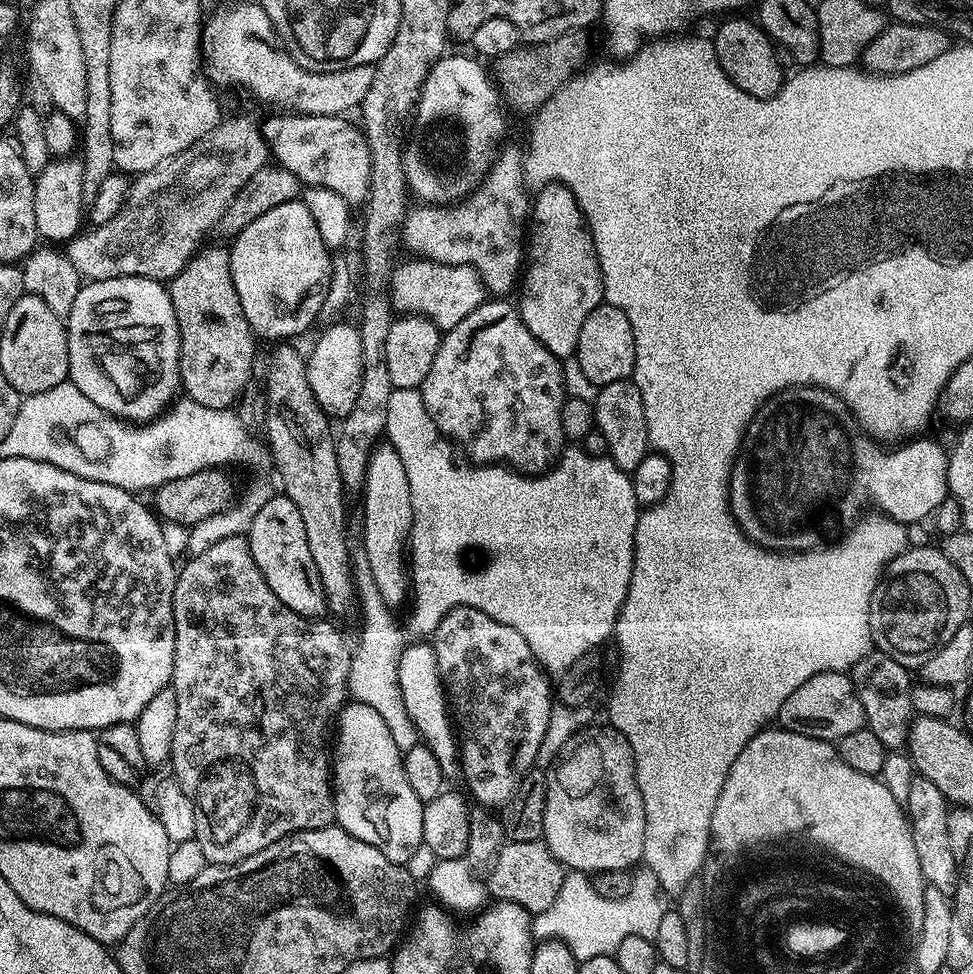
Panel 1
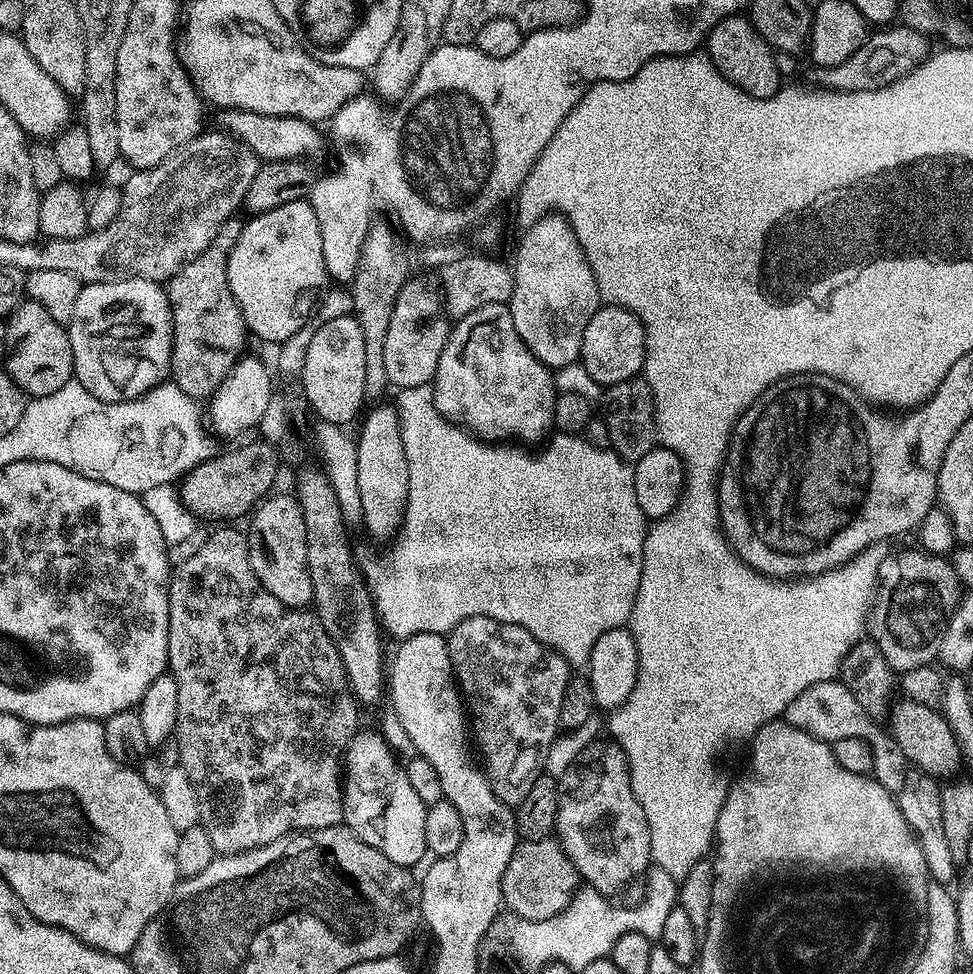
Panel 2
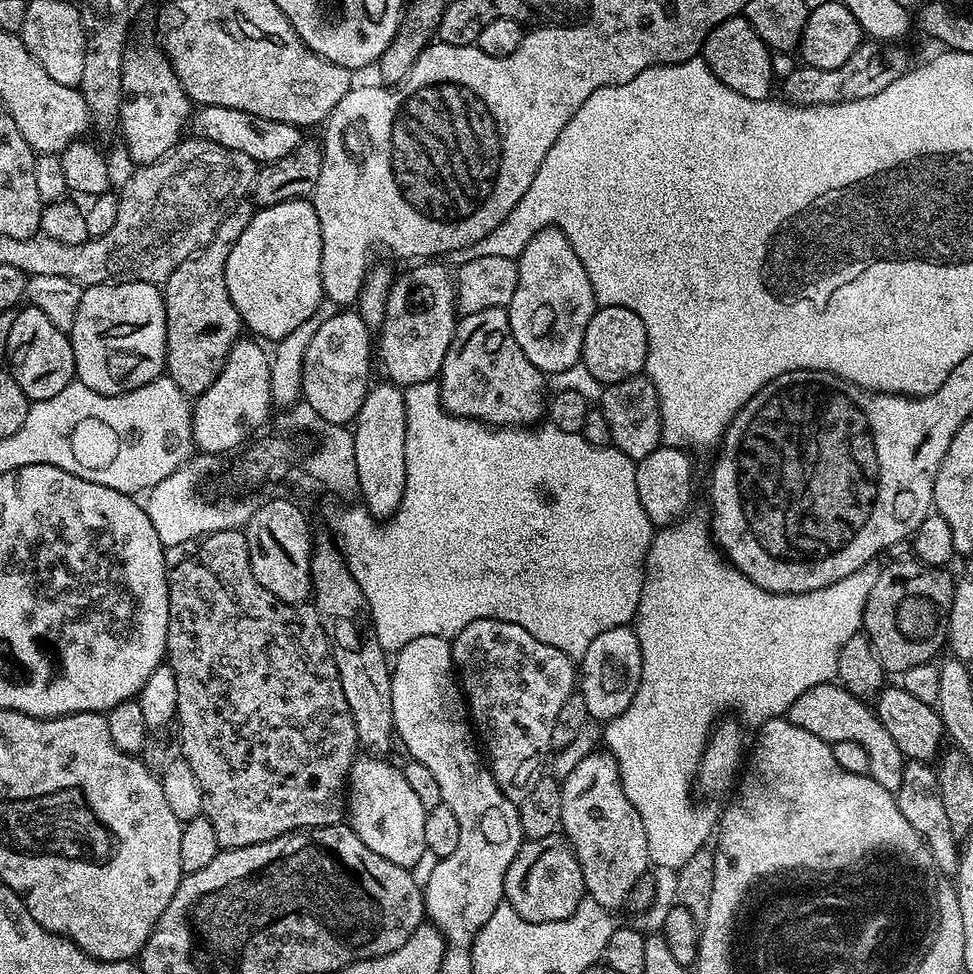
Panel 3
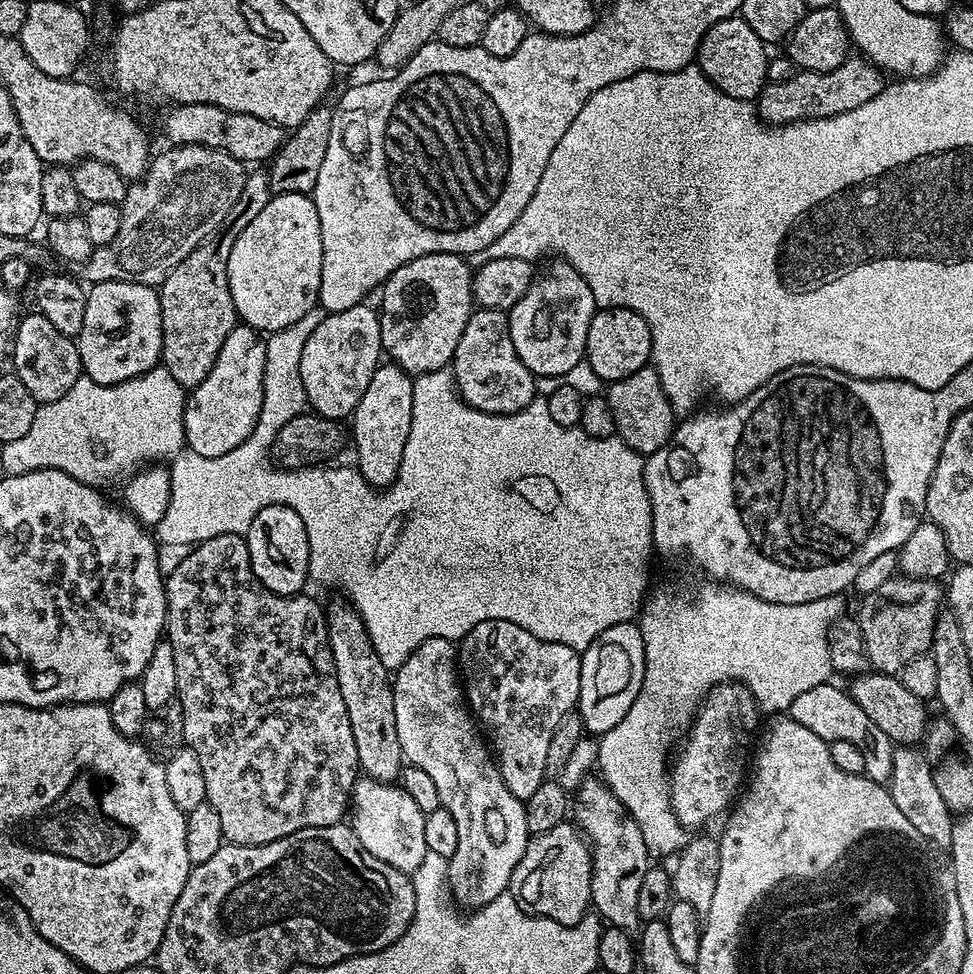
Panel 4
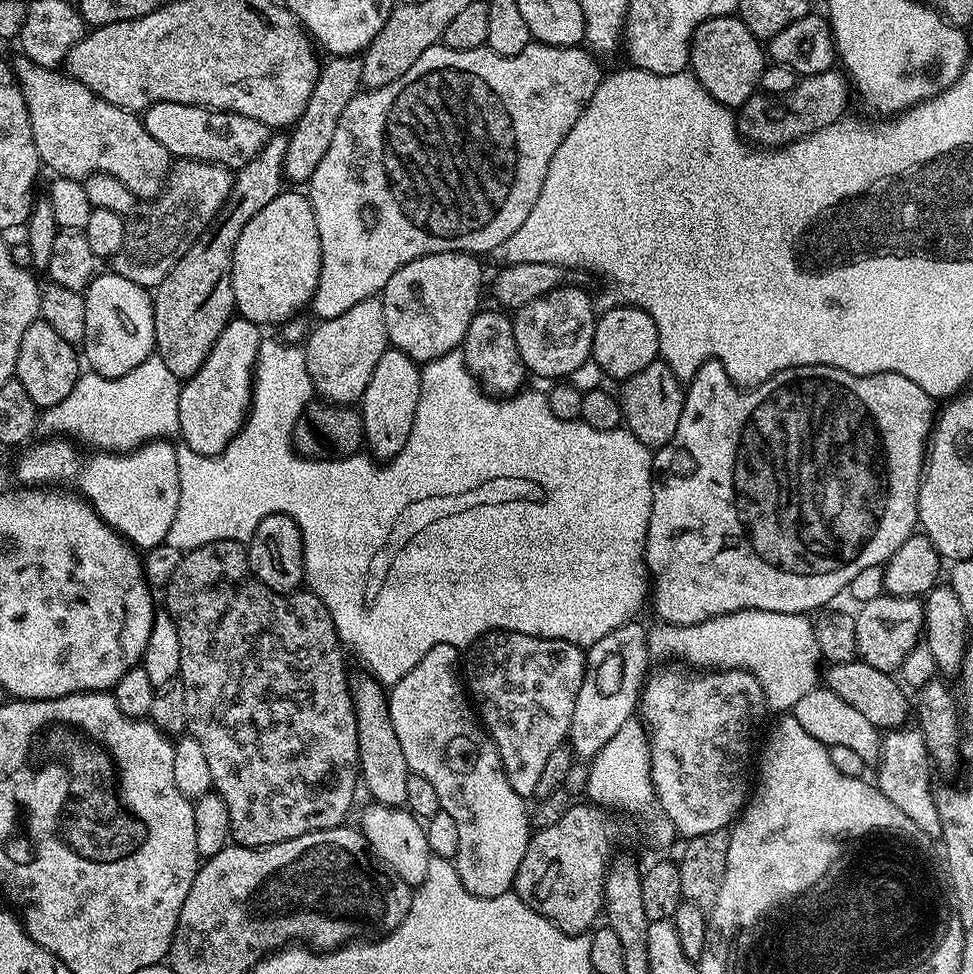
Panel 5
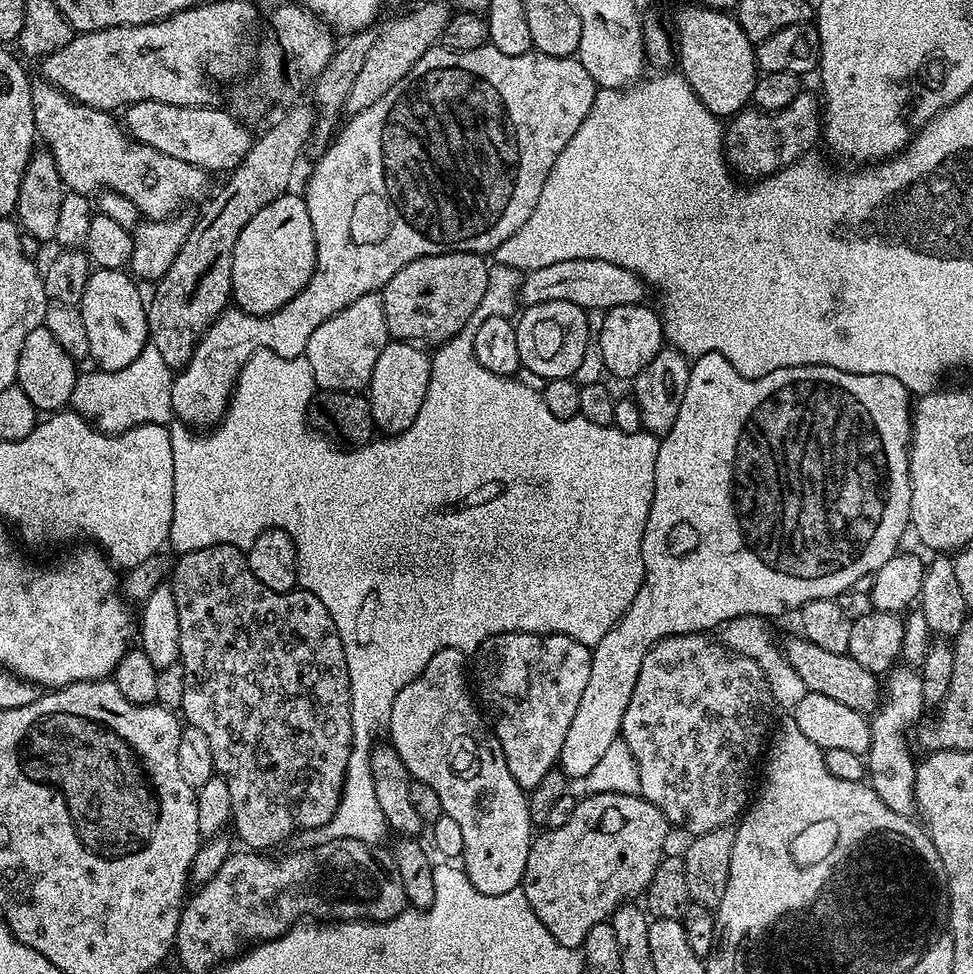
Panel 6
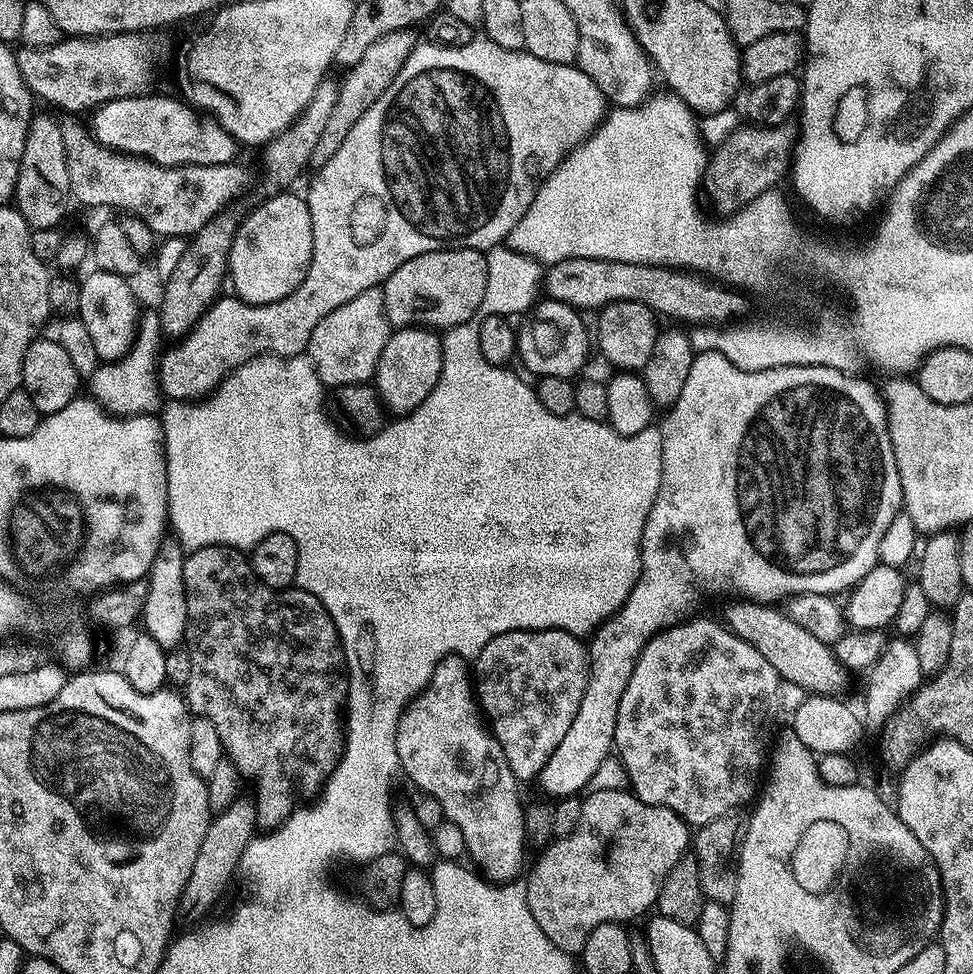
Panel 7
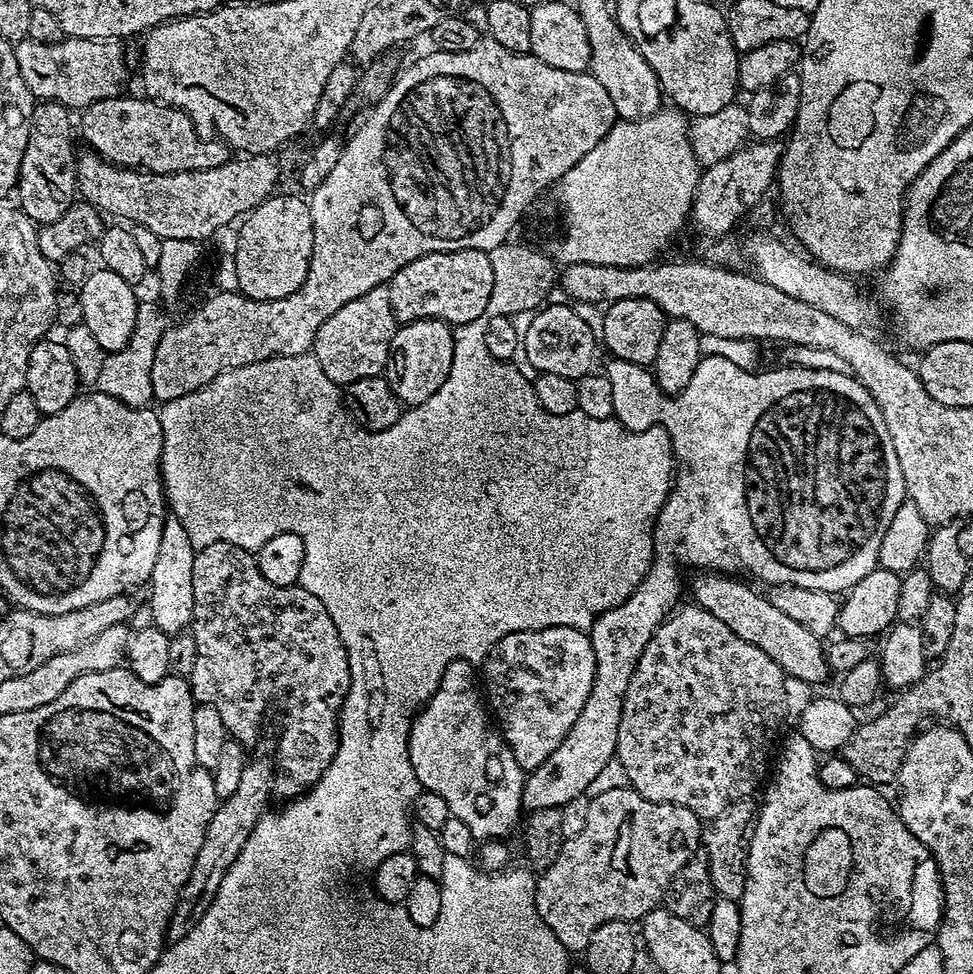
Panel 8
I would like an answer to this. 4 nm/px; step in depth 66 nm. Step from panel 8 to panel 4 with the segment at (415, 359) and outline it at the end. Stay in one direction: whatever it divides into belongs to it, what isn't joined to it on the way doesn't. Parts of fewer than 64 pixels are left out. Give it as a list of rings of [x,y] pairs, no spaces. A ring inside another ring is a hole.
[[[381,363],[374,370],[374,378],[370,378],[370,386],[366,386],[366,394],[362,394],[362,402],[352,411],[350,417],[350,440],[356,443],[355,467],[360,469],[362,478],[373,488],[385,489],[396,480],[398,470],[402,466],[402,454],[406,450],[406,438],[410,438],[410,422],[414,414],[414,386],[413,377],[401,370],[397,364]]]

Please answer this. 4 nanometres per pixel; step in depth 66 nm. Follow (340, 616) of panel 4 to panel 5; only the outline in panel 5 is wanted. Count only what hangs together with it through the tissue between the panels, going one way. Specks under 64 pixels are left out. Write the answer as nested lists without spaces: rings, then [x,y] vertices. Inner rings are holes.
[[[367,674],[353,679],[352,705],[356,711],[356,729],[358,730],[358,762],[360,763],[360,780],[362,788],[369,792],[373,801],[384,804],[388,808],[399,808],[406,805],[406,778],[409,766],[406,754],[402,754],[402,742],[398,742],[398,734],[394,731],[394,722],[390,722],[388,709],[388,692],[385,685],[380,684]]]

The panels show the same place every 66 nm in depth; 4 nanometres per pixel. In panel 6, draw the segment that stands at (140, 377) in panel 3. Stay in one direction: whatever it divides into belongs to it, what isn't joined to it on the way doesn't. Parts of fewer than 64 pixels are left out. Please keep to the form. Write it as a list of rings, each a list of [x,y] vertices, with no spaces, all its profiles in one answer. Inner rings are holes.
[[[96,268],[86,282],[86,290],[79,302],[82,322],[86,325],[86,334],[90,338],[90,360],[97,369],[113,372],[122,370],[122,366],[130,366],[138,354],[142,354],[148,338],[148,309],[146,300],[140,297],[137,281],[127,271],[118,268]]]

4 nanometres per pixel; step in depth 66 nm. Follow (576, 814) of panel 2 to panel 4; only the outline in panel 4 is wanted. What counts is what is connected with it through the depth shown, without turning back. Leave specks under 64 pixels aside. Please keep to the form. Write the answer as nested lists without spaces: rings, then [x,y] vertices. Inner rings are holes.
[[[599,778],[588,780],[581,786],[577,800],[576,797],[574,800],[574,816],[575,812],[575,823],[592,849],[591,907],[598,913],[601,921],[607,922],[611,927],[621,928],[629,934],[635,933],[642,924],[638,914],[638,894],[650,867],[650,857],[646,850],[646,842],[642,839],[642,830],[638,830],[638,822],[634,822],[634,818],[622,806],[620,799]]]

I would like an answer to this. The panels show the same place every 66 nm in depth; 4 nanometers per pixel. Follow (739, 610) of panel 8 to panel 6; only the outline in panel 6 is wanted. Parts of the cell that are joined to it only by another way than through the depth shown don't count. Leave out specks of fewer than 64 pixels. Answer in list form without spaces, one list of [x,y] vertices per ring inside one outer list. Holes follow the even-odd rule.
[[[803,638],[783,645],[782,652],[789,666],[798,674],[798,678],[802,678],[807,691],[826,694],[826,698],[834,698],[834,702],[842,702],[842,706],[850,706],[850,710],[865,714],[875,713],[879,709],[882,699],[881,677],[866,670],[866,666],[854,662],[854,658],[847,652],[834,654],[834,650],[822,650],[822,646],[814,646],[814,642]]]

